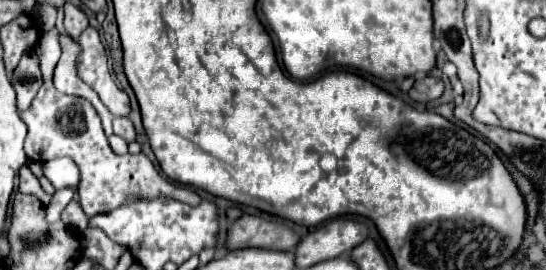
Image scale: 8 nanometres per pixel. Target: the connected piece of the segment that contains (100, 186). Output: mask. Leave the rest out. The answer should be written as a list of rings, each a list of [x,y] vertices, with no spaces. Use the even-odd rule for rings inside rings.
[[[57,27],[43,33],[43,37],[35,49],[39,63],[41,63],[41,71],[43,71],[43,85],[41,85],[39,93],[35,95],[31,107],[21,113],[21,119],[29,127],[29,133],[25,139],[27,157],[33,161],[47,161],[47,159],[69,155],[79,165],[79,171],[81,171],[79,203],[81,203],[81,209],[85,211],[87,217],[115,209],[125,199],[125,193],[151,195],[151,197],[165,195],[165,197],[173,197],[177,201],[185,201],[189,205],[199,205],[201,197],[191,187],[173,183],[167,177],[159,175],[157,169],[153,167],[151,159],[145,153],[117,155],[111,149],[111,145],[103,133],[101,119],[95,113],[95,109],[91,107],[91,103],[81,99],[81,97],[63,95],[53,87],[53,81],[51,81],[53,69],[61,57],[59,35],[61,33]]]

